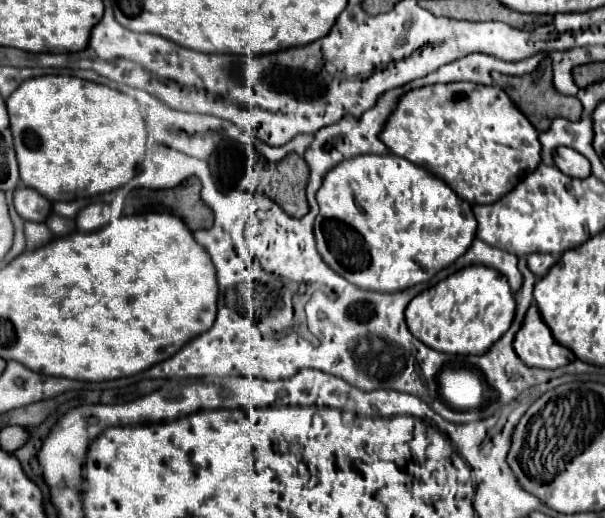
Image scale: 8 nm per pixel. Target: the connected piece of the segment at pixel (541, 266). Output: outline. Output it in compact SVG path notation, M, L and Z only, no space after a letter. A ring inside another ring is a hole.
M532 253L532 255L528 255L528 269L538 277L546 275L552 265L554 265L554 257L548 255L548 253Z

